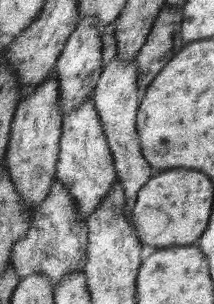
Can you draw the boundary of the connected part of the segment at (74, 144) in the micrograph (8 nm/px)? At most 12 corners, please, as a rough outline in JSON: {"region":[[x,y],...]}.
{"region":[[93,96],[64,116],[57,179],[85,220],[117,182]]}

